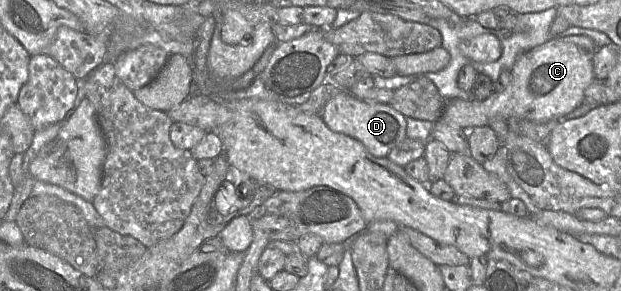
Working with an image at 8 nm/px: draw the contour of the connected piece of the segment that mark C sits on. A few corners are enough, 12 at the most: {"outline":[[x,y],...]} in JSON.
{"outline":[[553,37],[482,101],[447,100],[466,133],[494,119],[543,122],[585,101],[598,48]]}

